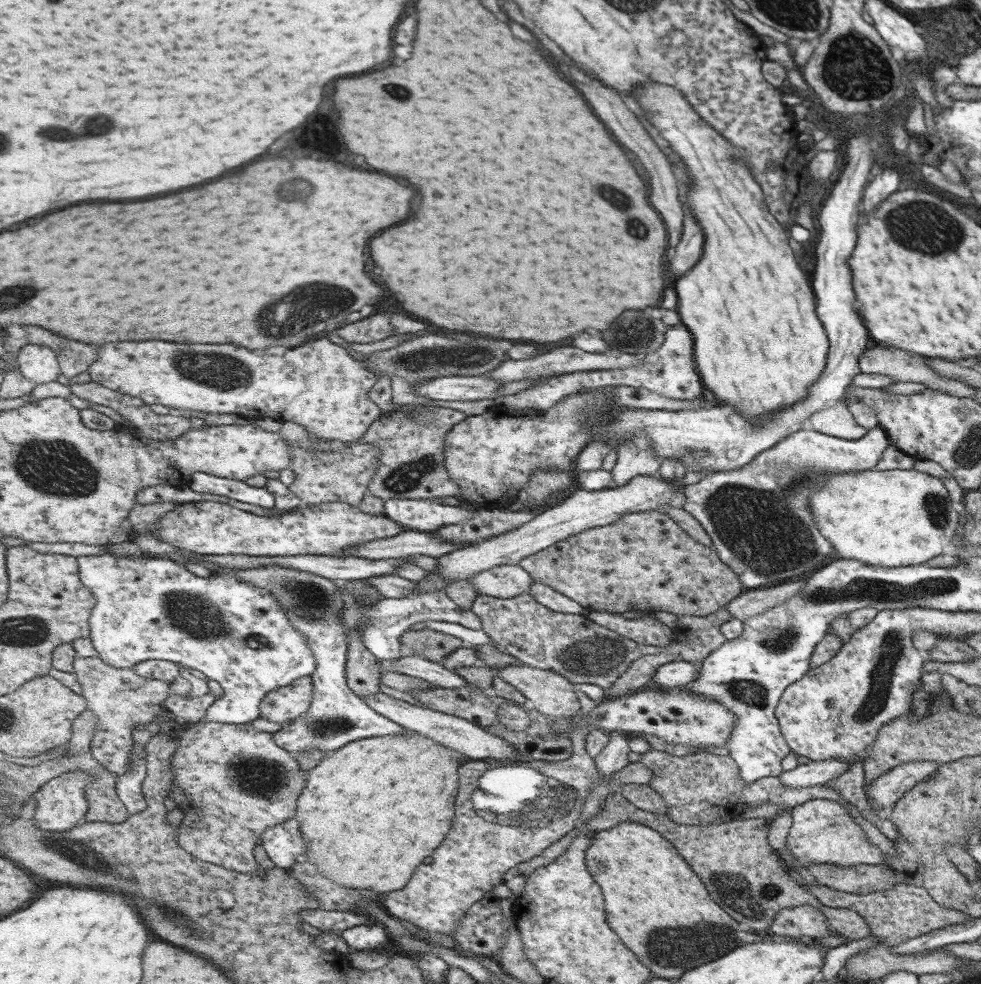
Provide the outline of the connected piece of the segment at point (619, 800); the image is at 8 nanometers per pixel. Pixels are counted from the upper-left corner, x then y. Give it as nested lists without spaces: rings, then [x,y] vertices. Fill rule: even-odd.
[[[619,791],[606,798],[601,812],[595,814],[587,825],[593,833],[605,831],[621,824],[635,822],[650,827],[666,838],[678,851],[691,870],[706,886],[709,896],[717,906],[723,906],[727,914],[752,932],[768,932],[770,924],[779,910],[795,906],[809,905],[825,916],[827,929],[849,940],[859,940],[870,934],[870,927],[864,918],[854,910],[823,906],[811,893],[798,886],[796,879],[791,879],[785,871],[778,851],[768,845],[767,832],[769,819],[749,818],[723,824],[683,825],[675,823],[668,815],[650,813],[632,805]]]

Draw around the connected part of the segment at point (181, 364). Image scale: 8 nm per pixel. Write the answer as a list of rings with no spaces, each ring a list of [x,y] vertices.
[[[321,337],[311,344],[289,350],[285,356],[257,356],[235,344],[175,344],[175,342],[111,342],[99,346],[99,360],[89,368],[91,380],[142,398],[147,404],[162,404],[171,409],[197,410],[207,414],[236,414],[244,418],[268,416],[303,425],[313,438],[355,442],[377,419],[379,408],[367,400],[367,390],[376,382],[373,373],[361,368],[345,346]]]

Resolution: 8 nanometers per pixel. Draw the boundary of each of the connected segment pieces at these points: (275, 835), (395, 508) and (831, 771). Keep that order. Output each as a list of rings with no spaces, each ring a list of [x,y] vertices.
[[[295,820],[285,822],[283,826],[276,826],[271,830],[264,830],[261,837],[262,846],[279,868],[291,869],[295,862],[299,862],[299,856],[309,852],[301,832],[301,824]]]
[[[389,499],[384,501],[384,515],[394,519],[404,530],[435,533],[442,526],[463,524],[471,519],[472,510],[441,505],[433,499]]]
[[[809,761],[807,764],[797,766],[789,771],[778,774],[778,781],[783,786],[791,788],[807,788],[808,786],[825,785],[827,781],[833,781],[849,768],[849,761]]]

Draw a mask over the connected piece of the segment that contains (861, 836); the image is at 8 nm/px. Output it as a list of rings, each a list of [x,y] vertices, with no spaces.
[[[830,798],[813,799],[790,809],[791,824],[785,839],[786,851],[799,866],[806,867],[810,862],[838,866],[878,865],[885,861],[883,850],[867,838],[867,830],[851,818],[847,806]]]

